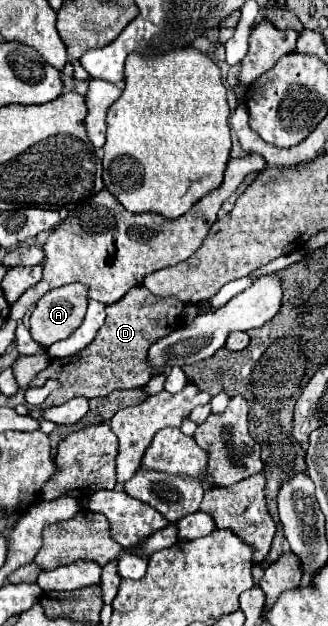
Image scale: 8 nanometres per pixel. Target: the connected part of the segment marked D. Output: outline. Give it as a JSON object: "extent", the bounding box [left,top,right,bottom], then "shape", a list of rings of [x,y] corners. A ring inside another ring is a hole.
{"extent":[33,285,183,407],"shape":[[[143,285],[133,287],[127,295],[123,295],[123,299],[107,305],[107,319],[103,327],[97,331],[95,339],[77,355],[51,359],[49,367],[41,371],[33,381],[33,387],[41,387],[49,377],[61,381],[61,389],[53,391],[45,399],[45,407],[61,405],[79,395],[93,399],[93,397],[105,397],[115,389],[145,387],[155,373],[163,373],[163,369],[155,371],[147,367],[145,363],[147,347],[155,339],[169,335],[175,327],[181,325],[179,321],[181,309],[183,303],[179,303],[177,299],[159,299],[151,295]]]}

